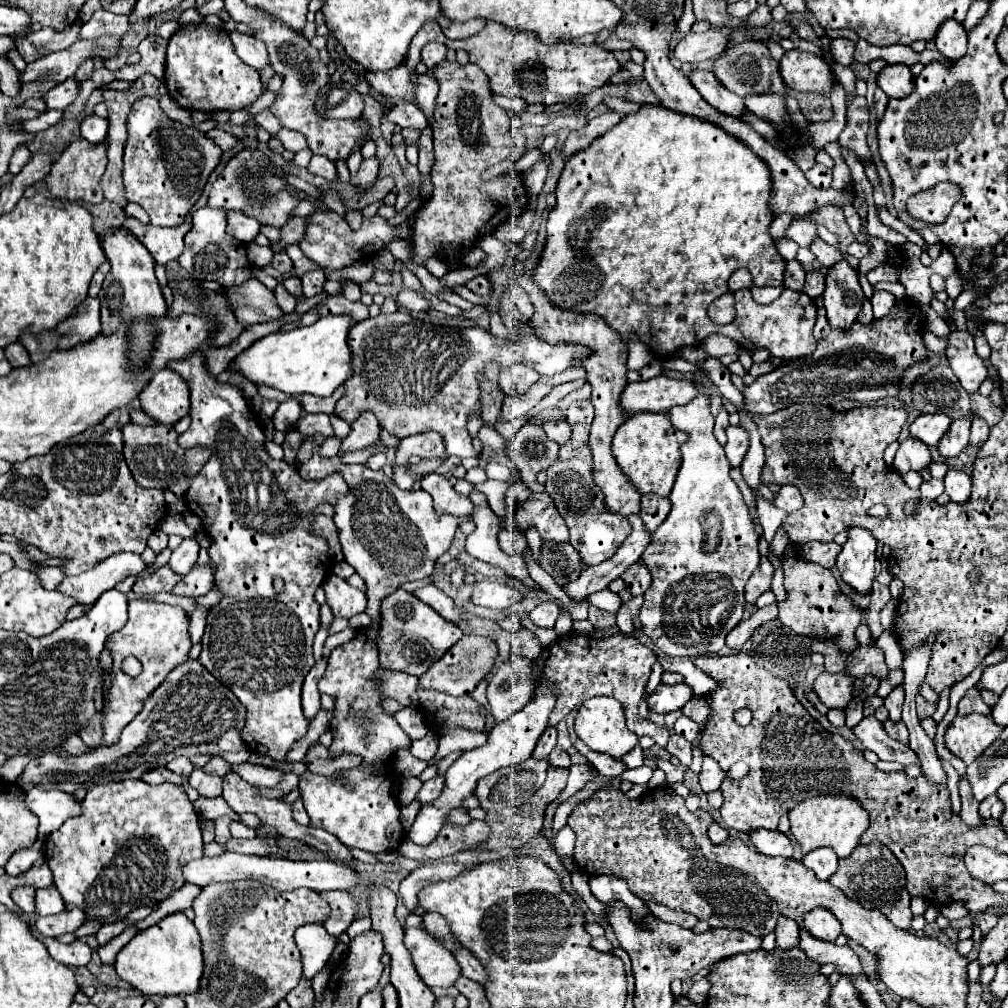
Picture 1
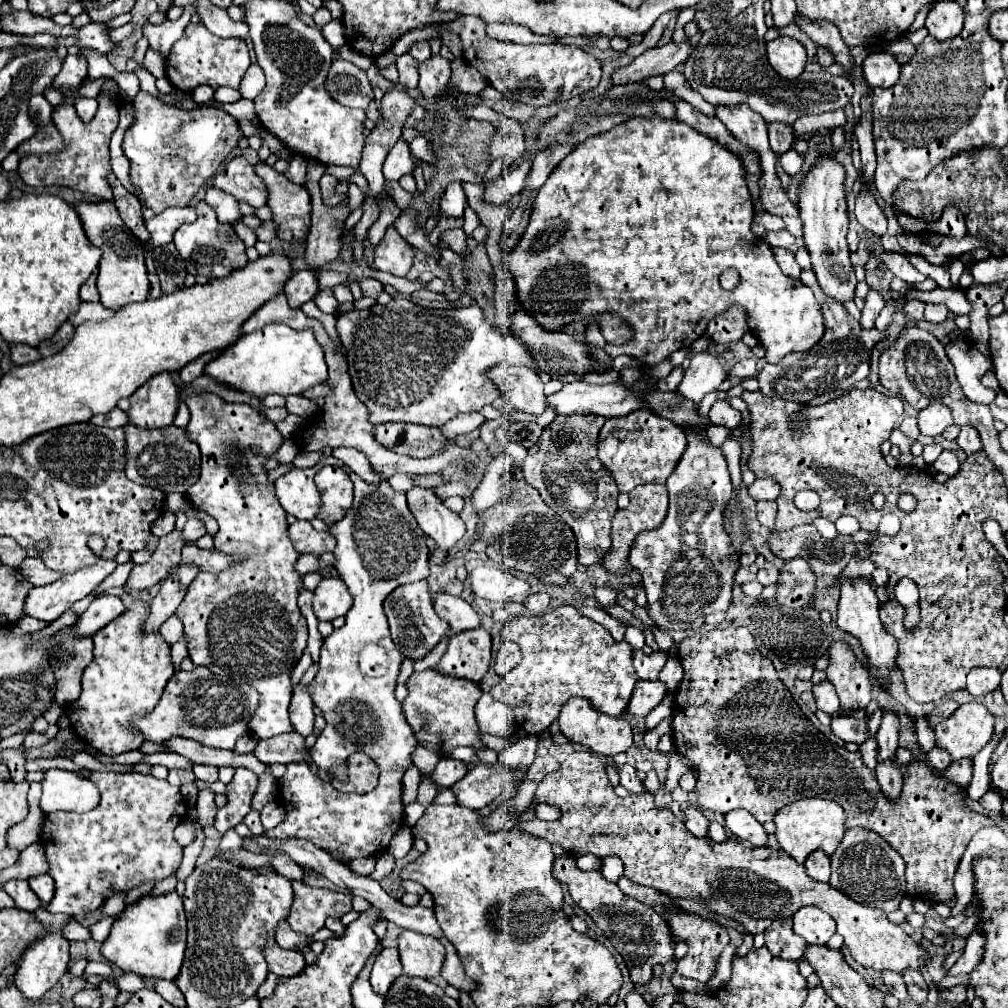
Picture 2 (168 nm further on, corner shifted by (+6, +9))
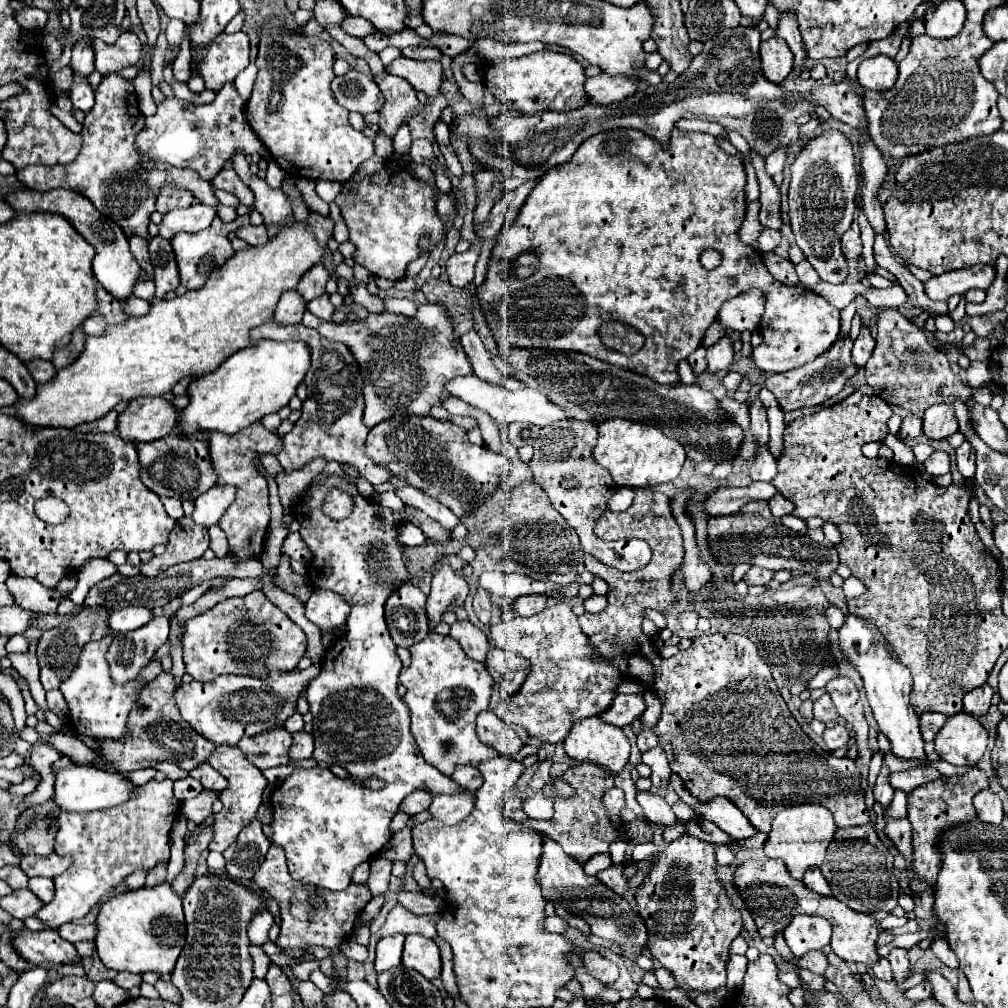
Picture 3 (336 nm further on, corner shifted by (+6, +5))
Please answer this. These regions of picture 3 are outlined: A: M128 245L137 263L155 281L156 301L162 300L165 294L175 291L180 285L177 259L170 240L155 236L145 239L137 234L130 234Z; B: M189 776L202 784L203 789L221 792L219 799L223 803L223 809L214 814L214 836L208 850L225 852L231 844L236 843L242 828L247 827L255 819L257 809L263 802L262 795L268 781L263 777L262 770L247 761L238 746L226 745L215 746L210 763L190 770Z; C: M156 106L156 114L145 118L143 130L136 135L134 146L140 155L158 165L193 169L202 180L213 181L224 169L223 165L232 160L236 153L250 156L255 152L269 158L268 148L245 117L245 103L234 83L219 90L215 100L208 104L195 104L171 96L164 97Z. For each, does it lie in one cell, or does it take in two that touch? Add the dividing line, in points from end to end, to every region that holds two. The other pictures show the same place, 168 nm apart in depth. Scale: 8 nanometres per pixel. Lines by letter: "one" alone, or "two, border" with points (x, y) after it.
A: two, border (148, 239), (149, 261), (153, 269), (152, 279)
B: two, border (209, 763), (227, 780), (227, 784), (221, 792)
C: one

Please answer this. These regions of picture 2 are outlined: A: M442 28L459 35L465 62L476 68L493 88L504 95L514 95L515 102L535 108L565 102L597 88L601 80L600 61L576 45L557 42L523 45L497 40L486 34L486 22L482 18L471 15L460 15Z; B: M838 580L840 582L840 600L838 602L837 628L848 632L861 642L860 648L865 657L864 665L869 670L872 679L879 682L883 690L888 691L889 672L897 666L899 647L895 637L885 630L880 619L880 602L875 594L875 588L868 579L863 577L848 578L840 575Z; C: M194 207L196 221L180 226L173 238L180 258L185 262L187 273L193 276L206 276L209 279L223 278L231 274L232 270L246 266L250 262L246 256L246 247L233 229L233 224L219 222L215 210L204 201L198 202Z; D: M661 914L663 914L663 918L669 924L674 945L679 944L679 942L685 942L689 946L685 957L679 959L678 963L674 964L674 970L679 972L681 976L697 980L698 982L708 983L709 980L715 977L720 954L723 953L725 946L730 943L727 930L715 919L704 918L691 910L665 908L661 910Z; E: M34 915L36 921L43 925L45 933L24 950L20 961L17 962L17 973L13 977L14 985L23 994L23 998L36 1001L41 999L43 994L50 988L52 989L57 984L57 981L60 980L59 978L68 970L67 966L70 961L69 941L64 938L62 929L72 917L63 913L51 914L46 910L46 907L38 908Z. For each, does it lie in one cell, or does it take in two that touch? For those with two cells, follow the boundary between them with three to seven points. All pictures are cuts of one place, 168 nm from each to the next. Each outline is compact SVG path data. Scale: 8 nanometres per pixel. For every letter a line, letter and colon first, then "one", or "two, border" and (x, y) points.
A: one
B: one
C: one
D: one
E: one

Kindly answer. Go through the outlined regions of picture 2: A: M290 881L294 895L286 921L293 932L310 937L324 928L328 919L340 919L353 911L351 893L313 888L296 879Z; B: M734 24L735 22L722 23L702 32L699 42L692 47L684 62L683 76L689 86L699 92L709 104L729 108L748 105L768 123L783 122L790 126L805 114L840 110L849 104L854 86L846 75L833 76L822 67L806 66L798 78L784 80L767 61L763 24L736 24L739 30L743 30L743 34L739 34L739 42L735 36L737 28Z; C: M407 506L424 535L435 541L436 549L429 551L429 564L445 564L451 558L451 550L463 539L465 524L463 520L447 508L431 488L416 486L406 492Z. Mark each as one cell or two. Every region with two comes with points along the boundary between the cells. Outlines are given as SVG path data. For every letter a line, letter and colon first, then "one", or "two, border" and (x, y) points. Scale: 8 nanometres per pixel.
A: one
B: one
C: one

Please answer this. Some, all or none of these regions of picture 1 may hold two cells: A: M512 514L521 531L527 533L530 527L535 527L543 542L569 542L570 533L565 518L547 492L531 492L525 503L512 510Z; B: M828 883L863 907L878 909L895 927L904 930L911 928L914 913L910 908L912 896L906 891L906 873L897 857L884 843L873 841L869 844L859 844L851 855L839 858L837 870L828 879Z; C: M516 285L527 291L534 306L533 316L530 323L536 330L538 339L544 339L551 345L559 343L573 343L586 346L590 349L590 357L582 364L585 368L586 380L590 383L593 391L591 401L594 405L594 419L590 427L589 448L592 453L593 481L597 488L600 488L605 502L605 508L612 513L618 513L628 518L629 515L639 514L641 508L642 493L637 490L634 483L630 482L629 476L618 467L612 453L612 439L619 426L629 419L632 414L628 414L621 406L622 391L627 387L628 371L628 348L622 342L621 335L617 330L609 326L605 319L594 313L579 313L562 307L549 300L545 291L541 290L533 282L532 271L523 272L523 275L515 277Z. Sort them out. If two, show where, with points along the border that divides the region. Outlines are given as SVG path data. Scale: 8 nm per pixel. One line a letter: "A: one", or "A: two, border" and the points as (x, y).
A: one
B: one
C: one

